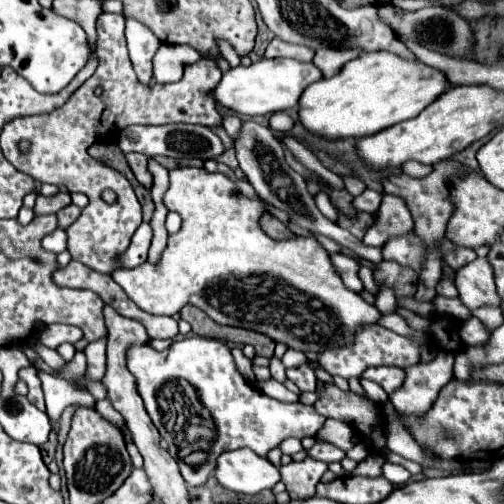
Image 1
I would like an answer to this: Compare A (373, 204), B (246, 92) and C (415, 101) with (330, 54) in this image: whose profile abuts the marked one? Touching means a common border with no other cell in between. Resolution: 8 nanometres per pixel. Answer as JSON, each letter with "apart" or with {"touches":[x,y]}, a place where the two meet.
{"A":"apart","B":{"touches":[318,68]},"C":{"touches":[343,65]}}

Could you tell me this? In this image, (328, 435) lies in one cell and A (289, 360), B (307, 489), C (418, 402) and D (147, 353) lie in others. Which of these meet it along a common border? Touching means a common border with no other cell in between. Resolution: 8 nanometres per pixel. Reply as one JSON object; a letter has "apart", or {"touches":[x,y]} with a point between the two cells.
{"A":"apart","B":"apart","C":"apart","D":{"touches":[320,428]}}

